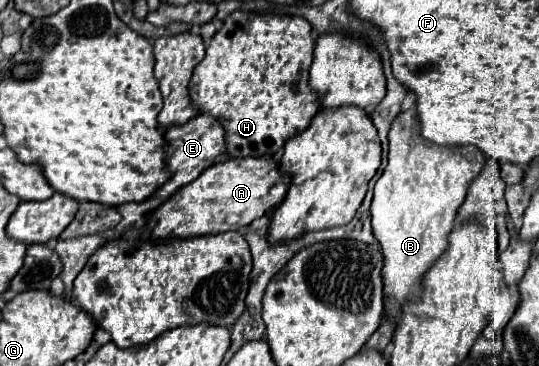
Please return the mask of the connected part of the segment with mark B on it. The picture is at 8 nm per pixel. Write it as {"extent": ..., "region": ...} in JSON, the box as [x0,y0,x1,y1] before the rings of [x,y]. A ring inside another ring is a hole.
{"extent":[371,104,487,304],"region":[[[415,104],[409,110],[399,112],[393,120],[389,130],[389,162],[381,178],[375,182],[371,202],[373,232],[385,256],[385,296],[393,296],[399,304],[405,304],[409,298],[419,294],[417,290],[421,290],[425,268],[429,268],[445,252],[447,236],[455,226],[455,214],[467,196],[469,184],[487,160],[475,146],[471,146],[471,162],[459,154],[451,154],[447,148],[435,150],[435,146],[427,142],[419,130]],[[457,158],[461,158],[461,176],[453,176],[457,174],[453,168],[459,168]]]}

